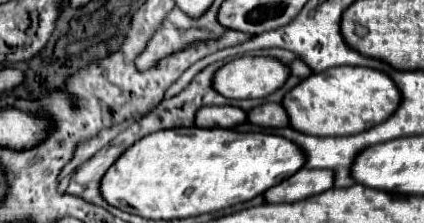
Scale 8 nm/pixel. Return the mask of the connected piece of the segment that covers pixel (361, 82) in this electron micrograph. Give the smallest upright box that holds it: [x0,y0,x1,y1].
[281,66,401,136]

